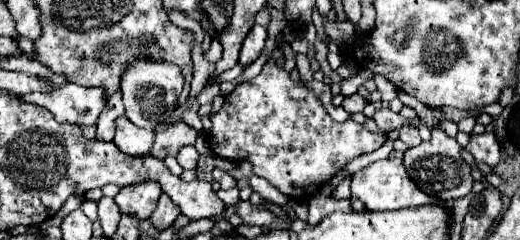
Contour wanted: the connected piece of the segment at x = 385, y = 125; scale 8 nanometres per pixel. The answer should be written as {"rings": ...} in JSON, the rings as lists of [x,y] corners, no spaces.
{"rings":[[[388,107],[378,109],[376,115],[374,115],[374,121],[376,121],[376,125],[380,127],[380,131],[384,131],[384,133],[388,133],[388,131],[392,131],[392,129],[400,129],[402,125],[410,123],[410,121],[406,121],[402,115],[390,111]]]}

